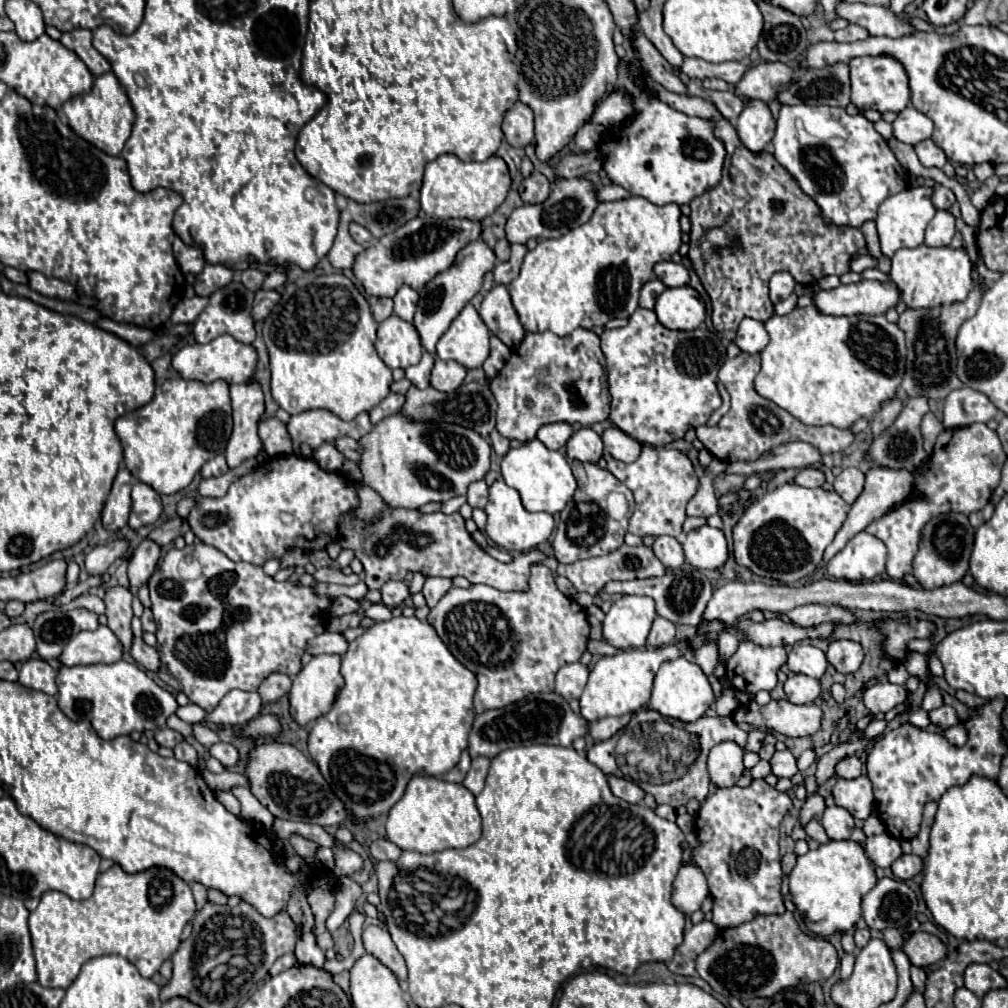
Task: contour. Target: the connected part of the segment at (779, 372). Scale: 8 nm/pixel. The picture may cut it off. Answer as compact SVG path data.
M814 304L796 308L786 316L774 316L766 322L770 334L768 346L762 354L762 370L754 380L754 388L760 396L772 400L796 420L808 426L836 426L848 428L858 418L872 418L880 406L892 400L902 384L906 370L906 340L898 324L886 320L886 316L830 316L822 314Z

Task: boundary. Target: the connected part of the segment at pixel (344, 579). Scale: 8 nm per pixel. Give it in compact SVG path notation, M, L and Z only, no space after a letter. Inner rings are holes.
M318 568L316 572L314 572L314 578L318 580L318 582L330 582L330 584L342 584L342 586L352 586L352 584L358 584L360 582L360 578L358 578L358 574L342 574L342 570L338 570L338 568Z

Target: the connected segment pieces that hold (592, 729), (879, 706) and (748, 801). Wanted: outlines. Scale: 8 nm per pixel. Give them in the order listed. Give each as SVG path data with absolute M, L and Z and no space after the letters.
M624 714L624 716L616 716L616 718L600 718L600 722L588 722L588 734L594 740L608 740L620 728L624 728L630 718L632 718L632 714Z
M878 682L876 686L864 692L864 706L872 714L878 714L878 712L886 714L888 710L892 710L896 704L904 700L906 700L906 688L890 682Z
M752 780L750 786L720 788L710 794L696 816L700 846L692 848L690 860L704 872L712 898L712 924L722 928L740 926L764 914L784 914L780 894L782 868L778 854L780 822L792 808L786 792L776 790L764 780Z

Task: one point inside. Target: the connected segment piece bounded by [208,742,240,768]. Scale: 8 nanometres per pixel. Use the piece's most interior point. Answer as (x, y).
(226, 753)

